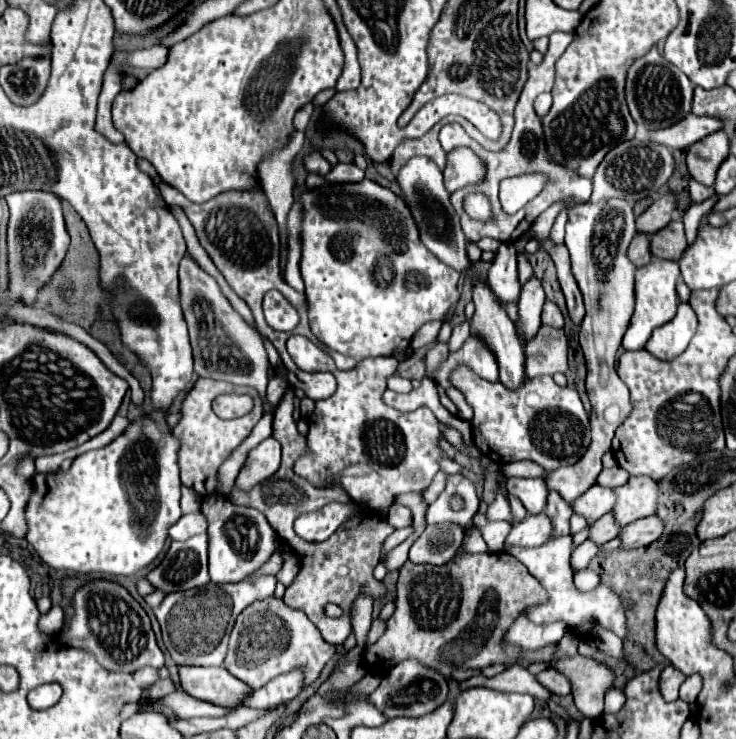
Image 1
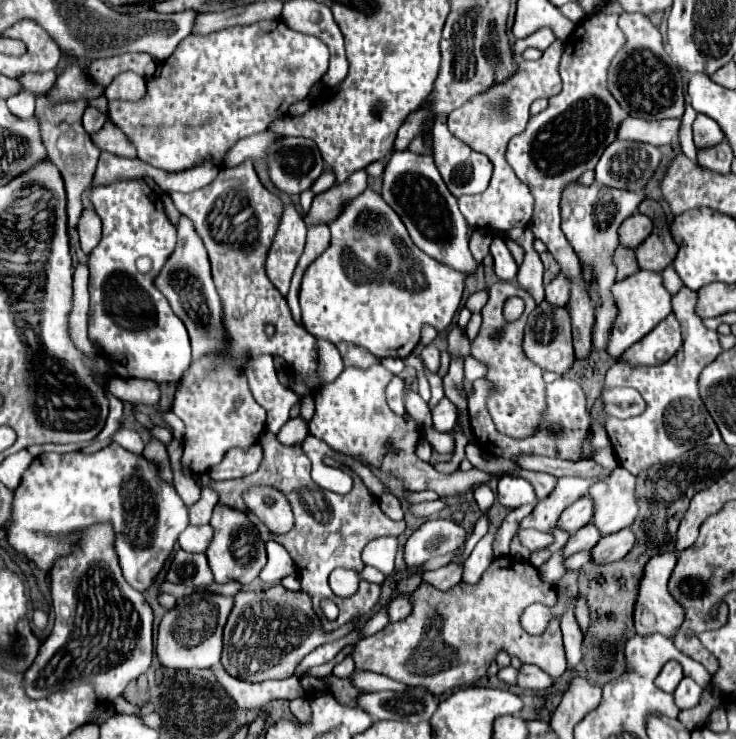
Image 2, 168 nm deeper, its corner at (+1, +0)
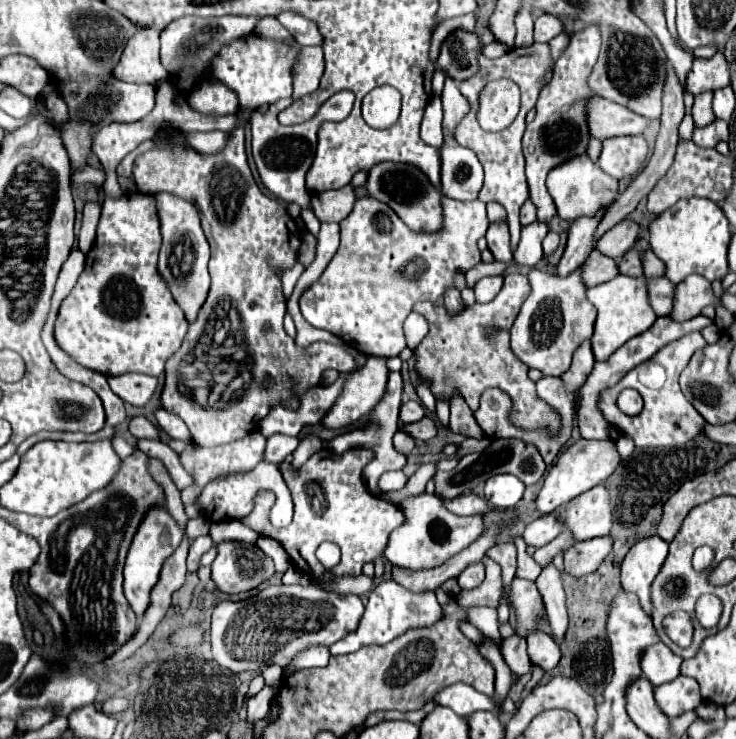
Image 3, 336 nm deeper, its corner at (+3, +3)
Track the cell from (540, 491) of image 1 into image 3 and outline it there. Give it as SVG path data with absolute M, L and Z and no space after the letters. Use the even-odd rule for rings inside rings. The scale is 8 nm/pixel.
M495 475L485 483L485 499L499 509L515 507L521 501L523 491L525 485L515 475Z

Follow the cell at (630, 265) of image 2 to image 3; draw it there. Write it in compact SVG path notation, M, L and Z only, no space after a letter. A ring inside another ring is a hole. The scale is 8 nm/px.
M599 251L589 253L587 261L583 263L583 281L587 287L595 287L599 283L605 283L617 275L619 275L617 261L613 257L601 255Z

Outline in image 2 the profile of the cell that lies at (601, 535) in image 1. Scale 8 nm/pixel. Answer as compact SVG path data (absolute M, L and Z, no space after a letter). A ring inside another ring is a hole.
M587 524L587 526L583 526L577 534L573 534L573 536L567 540L567 544L563 546L563 556L569 558L569 556L575 554L575 552L591 550L591 548L595 546L595 542L599 542L599 538L601 538L601 534L595 532L595 526Z

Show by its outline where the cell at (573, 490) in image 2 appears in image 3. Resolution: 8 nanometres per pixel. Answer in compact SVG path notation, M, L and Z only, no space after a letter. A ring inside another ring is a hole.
M579 439L575 441L563 455L559 455L557 463L553 465L553 469L549 471L543 489L535 501L535 509L541 515L547 515L551 511L555 511L561 505L567 505L573 497L589 491L591 487L603 483L609 479L609 475L613 475L613 471L619 465L619 453L615 449L613 439L607 441L587 441L587 439Z

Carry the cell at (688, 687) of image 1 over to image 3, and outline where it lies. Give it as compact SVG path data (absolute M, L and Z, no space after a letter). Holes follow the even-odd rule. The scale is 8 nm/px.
M679 675L673 681L655 687L655 699L661 711L669 715L669 719L679 717L685 711L697 709L703 703L699 683L685 675Z

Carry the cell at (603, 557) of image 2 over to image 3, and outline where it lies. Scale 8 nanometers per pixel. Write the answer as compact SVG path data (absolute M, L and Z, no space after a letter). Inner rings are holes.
M597 537L597 539L587 539L579 541L573 547L565 551L565 571L573 577L583 577L593 571L603 563L603 559L609 555L613 549L613 537Z

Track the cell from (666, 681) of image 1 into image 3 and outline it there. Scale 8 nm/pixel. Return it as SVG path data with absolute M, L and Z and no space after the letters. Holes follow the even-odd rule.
M657 643L649 647L641 659L641 669L643 675L657 687L665 681L673 681L679 675L681 667L681 657L677 657L667 645Z

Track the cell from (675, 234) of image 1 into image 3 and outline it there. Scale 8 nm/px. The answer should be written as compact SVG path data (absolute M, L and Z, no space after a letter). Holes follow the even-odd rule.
M641 237L635 247L629 249L627 255L619 259L619 271L629 277L643 277L643 253L649 251L649 241Z

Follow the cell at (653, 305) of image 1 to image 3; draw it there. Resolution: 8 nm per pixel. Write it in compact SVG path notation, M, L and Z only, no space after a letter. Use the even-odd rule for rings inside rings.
M617 275L615 279L589 289L587 297L597 307L595 333L591 337L593 355L597 361L609 359L623 343L627 343L631 337L641 335L643 331L647 331L657 319L657 315L649 303L649 289L647 289L645 277Z

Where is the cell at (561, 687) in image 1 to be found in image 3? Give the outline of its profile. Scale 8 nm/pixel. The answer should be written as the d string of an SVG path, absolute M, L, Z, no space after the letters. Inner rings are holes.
M513 635L511 639L503 639L503 659L507 661L509 669L515 673L515 675L527 675L531 671L531 661L529 661L529 655L527 655L527 645L525 645L525 639L521 639L519 635Z

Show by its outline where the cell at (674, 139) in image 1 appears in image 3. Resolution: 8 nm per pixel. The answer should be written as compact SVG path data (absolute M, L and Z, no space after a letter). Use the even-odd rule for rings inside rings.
M599 95L589 99L589 131L591 137L609 139L617 135L645 135L645 129L651 125L649 119L603 99Z

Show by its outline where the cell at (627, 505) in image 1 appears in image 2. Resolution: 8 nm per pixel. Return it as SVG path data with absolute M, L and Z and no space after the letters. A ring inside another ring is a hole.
M617 466L609 478L597 482L591 486L589 490L589 498L593 500L595 508L593 508L593 516L591 516L591 524L601 532L601 536L607 534L615 534L627 526L631 526L631 522L635 522L637 518L637 500L635 500L635 476L631 476L627 470L623 470L621 466Z

